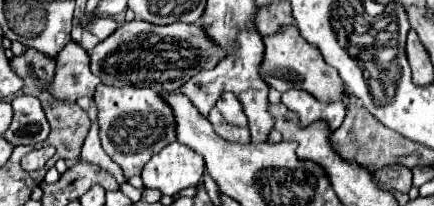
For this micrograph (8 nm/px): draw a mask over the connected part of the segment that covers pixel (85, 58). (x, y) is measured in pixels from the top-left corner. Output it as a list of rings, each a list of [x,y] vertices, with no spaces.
[[[71,40],[57,54],[57,68],[53,80],[49,84],[37,80],[37,76],[33,76],[33,80],[43,86],[53,98],[63,102],[75,102],[81,96],[93,98],[95,88],[97,84],[101,84],[101,80],[91,74],[89,62],[89,54],[83,50],[83,46]]]

